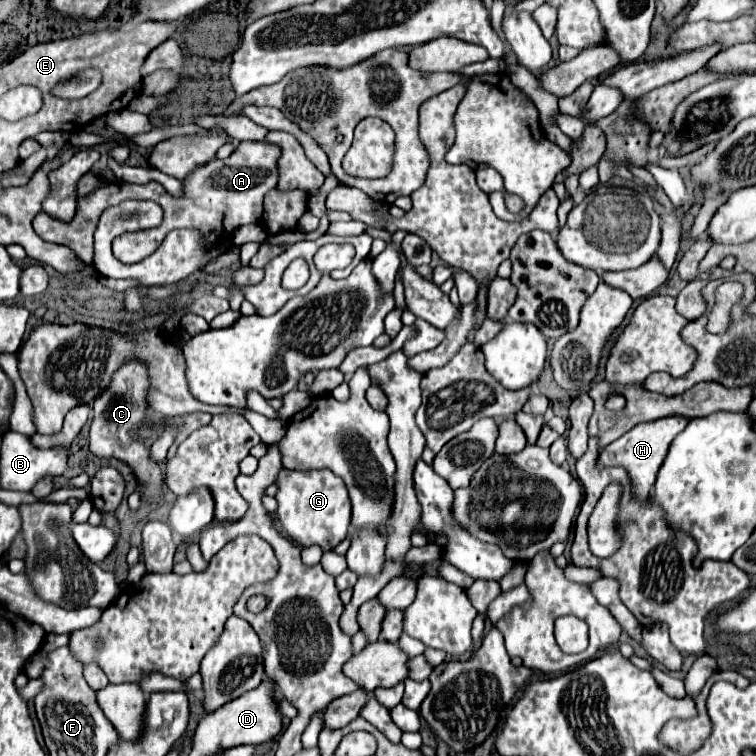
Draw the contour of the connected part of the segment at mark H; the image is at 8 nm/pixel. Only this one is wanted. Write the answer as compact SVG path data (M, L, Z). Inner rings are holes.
M672 415L672 417L664 417L664 419L656 419L650 423L638 423L634 429L630 429L628 433L624 433L620 439L612 441L608 447L604 447L604 455L600 457L602 465L610 465L610 463L622 463L622 467L626 467L630 471L630 477L634 479L634 491L638 491L638 495L648 497L656 477L658 477L658 469L662 467L662 461L666 459L668 447L674 441L674 437L686 429L686 425L690 423L690 419L680 417L680 415Z

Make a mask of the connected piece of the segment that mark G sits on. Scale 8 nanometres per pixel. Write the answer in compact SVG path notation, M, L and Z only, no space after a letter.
M284 469L276 475L276 519L284 533L300 547L318 545L322 551L332 551L342 539L348 537L350 527L350 497L346 485L330 469L318 471L292 471Z

